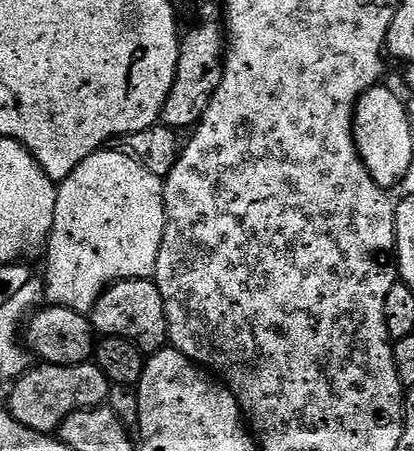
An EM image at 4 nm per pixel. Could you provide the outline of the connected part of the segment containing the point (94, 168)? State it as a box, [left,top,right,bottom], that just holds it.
[44,150,166,314]

